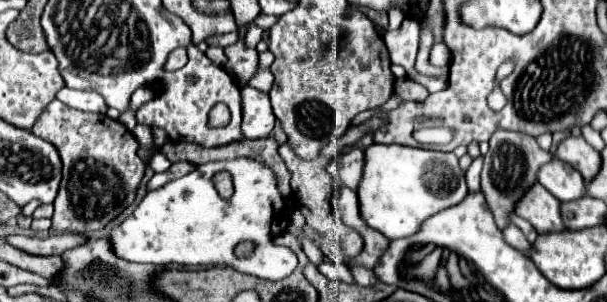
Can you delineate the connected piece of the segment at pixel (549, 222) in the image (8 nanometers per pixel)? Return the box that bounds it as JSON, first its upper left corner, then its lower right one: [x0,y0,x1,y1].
[515,183,567,235]

